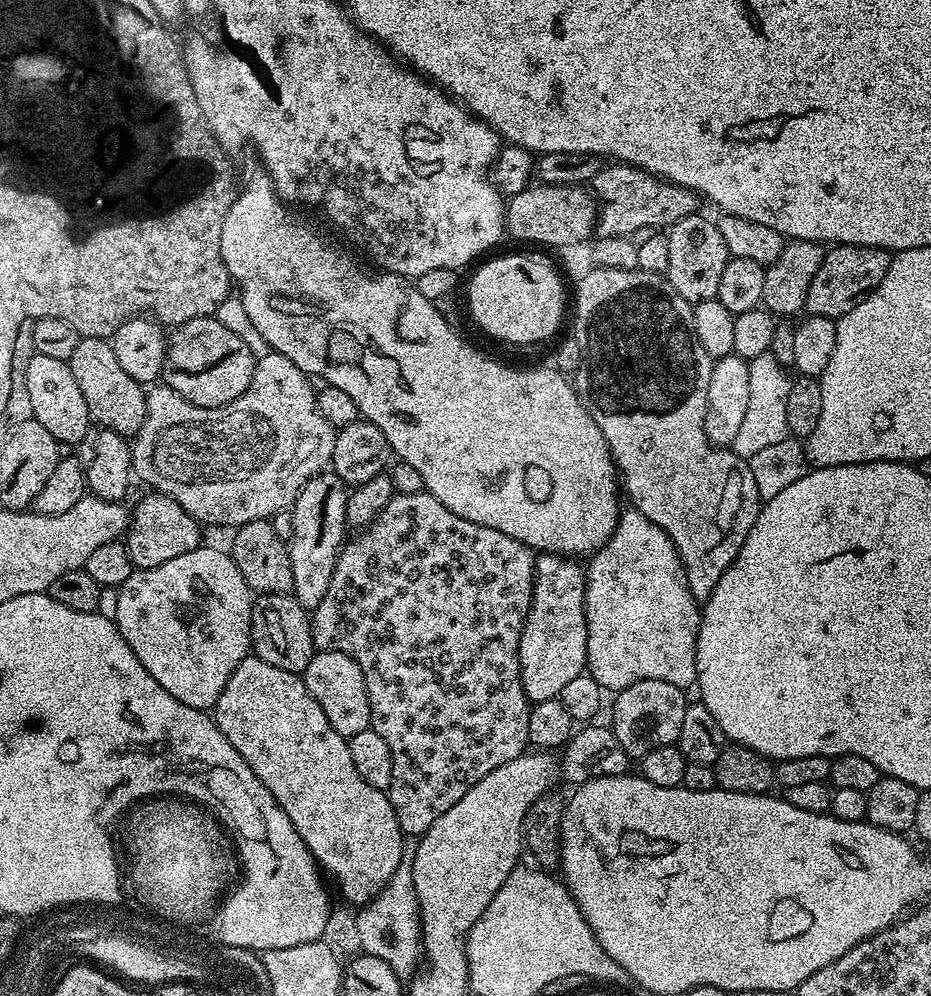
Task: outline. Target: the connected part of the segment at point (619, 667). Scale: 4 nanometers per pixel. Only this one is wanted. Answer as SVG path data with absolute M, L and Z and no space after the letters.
M628 506L620 513L620 521L616 524L614 534L599 550L587 561L586 579L584 581L584 613L586 614L586 626L588 627L588 662L587 675L593 676L600 683L605 693L615 694L621 692L626 686L634 682L652 680L670 682L676 688L691 689L697 683L696 671L696 640L700 628L702 610L699 601L690 593L689 580L686 578L685 568L682 566L681 556L665 531L655 526L645 515L635 508Z

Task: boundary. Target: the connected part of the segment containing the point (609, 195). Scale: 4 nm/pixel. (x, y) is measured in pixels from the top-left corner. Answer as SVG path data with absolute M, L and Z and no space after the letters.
M612 162L601 167L598 175L590 181L590 192L598 205L598 219L595 224L595 231L601 237L631 237L634 233L643 233L645 230L667 230L673 224L678 223L682 218L693 215L696 208L702 204L701 197L688 188L683 188L677 184L669 184L666 180L661 180L658 176L653 176L651 172L643 172L641 168L634 168L631 164L623 162Z

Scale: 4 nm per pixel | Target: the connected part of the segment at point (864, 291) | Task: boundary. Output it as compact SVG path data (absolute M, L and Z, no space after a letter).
M857 244L829 247L824 253L822 266L818 266L818 274L814 274L814 282L810 282L810 290L806 294L806 302L804 303L804 312L809 316L839 320L841 316L854 310L854 306L858 306L858 302L872 292L874 286L878 286L878 282L882 282L882 274L886 274L891 261L892 256L882 248L859 248Z

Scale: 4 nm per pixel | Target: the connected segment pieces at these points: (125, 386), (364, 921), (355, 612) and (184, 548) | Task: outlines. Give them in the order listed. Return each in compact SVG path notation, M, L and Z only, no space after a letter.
M85 336L78 342L74 354L68 359L70 374L78 382L78 390L82 390L82 398L86 398L89 417L100 423L101 429L116 432L125 438L135 437L148 417L148 398L145 385L139 384L122 365L114 354L111 343L99 336Z
M410 866L400 867L390 878L371 903L365 905L356 918L356 934L362 946L361 951L367 955L381 958L401 980L411 979L418 970L417 962L421 961L423 949L423 932L420 922L420 903L414 888L413 870Z
M426 490L418 494L397 492L376 519L340 549L330 578L330 590L326 590L326 598L322 598L310 616L314 646L321 652L341 652L354 658L366 678L372 711L370 726L386 741L386 746L390 746L392 781L386 789L388 800L394 806L398 826L405 837L423 836L438 818L442 818L442 814L446 814L446 810L450 810L450 806L454 806L454 802L458 802L458 798L462 798L462 794L466 794L466 790L470 790L470 786L486 778L490 770L498 770L498 766L506 766L506 762L525 755L529 747L530 701L520 681L520 635L532 605L532 579L535 576L536 556L527 544L510 538L510 534L502 534L502 530L454 514L454 510L438 502L438 498Z
M155 490L147 493L130 512L126 543L133 569L162 566L162 562L170 562L170 558L179 558L181 554L193 552L201 547L200 531L202 525L181 506L174 498L164 492Z

